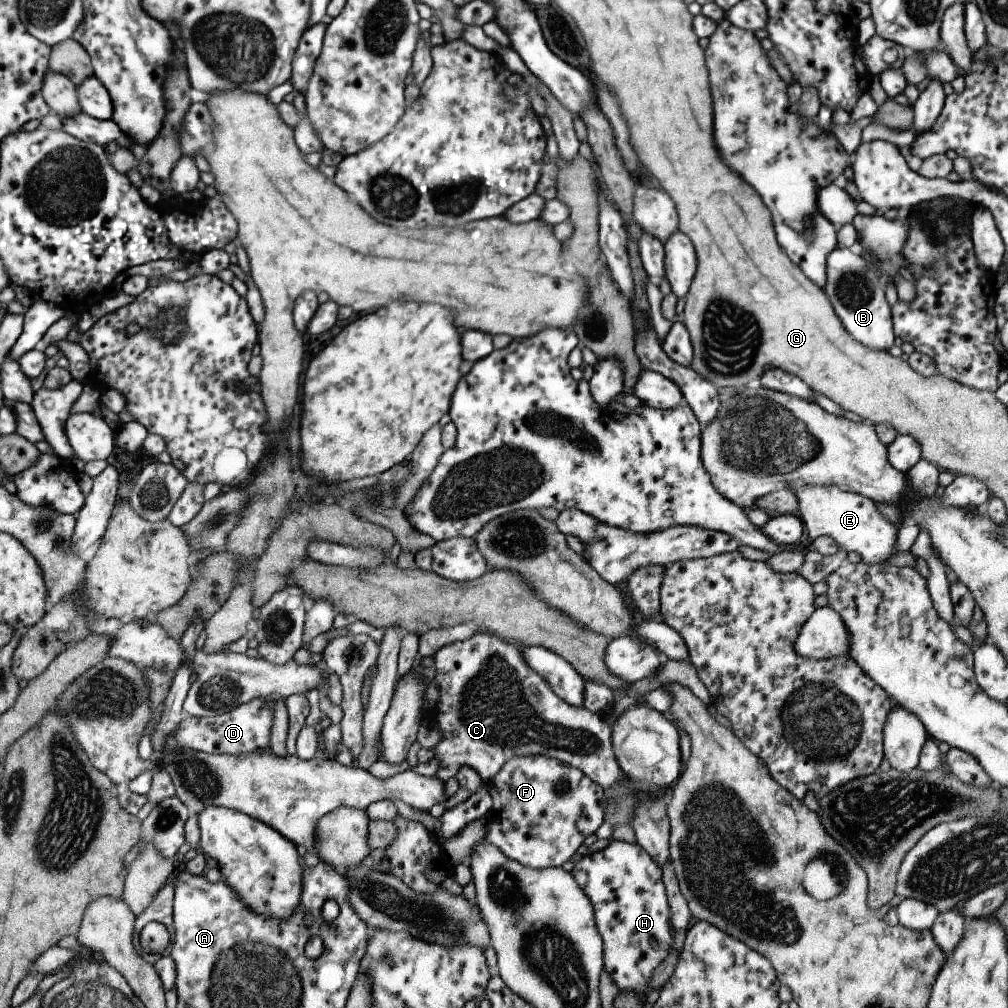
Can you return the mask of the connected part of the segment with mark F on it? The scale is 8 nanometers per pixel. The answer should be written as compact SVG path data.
M547 756L510 758L487 789L492 797L490 818L499 822L501 832L486 832L485 840L491 842L493 836L493 844L503 856L529 868L561 867L604 821L604 789L577 768Z

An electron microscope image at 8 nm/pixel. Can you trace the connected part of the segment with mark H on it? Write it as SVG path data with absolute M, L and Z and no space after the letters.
M611 839L601 850L574 862L570 873L593 906L597 934L603 938L605 972L618 992L646 996L651 975L673 946L673 928L660 867L639 844Z

